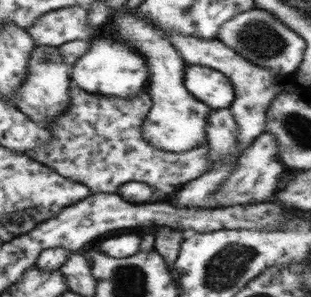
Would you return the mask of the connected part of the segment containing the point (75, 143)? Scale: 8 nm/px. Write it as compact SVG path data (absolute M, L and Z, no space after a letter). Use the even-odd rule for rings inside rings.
M71 82L70 98L72 101L66 113L60 114L60 117L46 128L51 133L53 142L47 144L47 146L37 147L29 151L27 155L41 164L46 164L57 174L87 186L89 190L92 190L92 194L116 193L117 189L126 182L139 181L154 188L154 196L157 200L153 198L151 202L160 202L160 199L168 194L169 188L185 185L190 180L196 179L207 172L210 149L207 142L201 147L186 150L184 153L170 153L155 148L144 140L141 127L144 124L145 116L152 107L152 100L147 92L141 92L137 96L127 98L106 97L85 92Z

